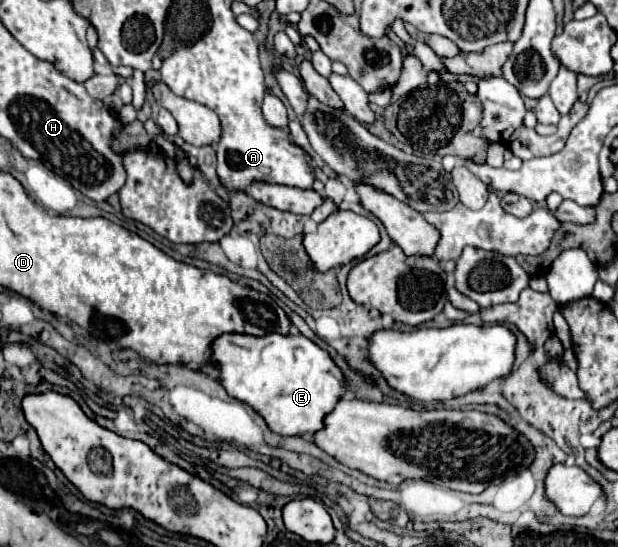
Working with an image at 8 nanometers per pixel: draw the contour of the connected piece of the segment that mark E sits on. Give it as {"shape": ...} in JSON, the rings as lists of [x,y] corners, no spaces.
{"shape":[[[221,334],[211,342],[211,358],[213,366],[219,370],[219,382],[227,390],[229,396],[245,402],[257,414],[263,416],[269,430],[283,436],[297,434],[313,434],[323,428],[323,416],[329,414],[335,402],[345,394],[345,382],[341,370],[333,364],[329,354],[313,344],[309,338],[301,334],[265,334],[265,336],[249,336],[249,334]]]}

